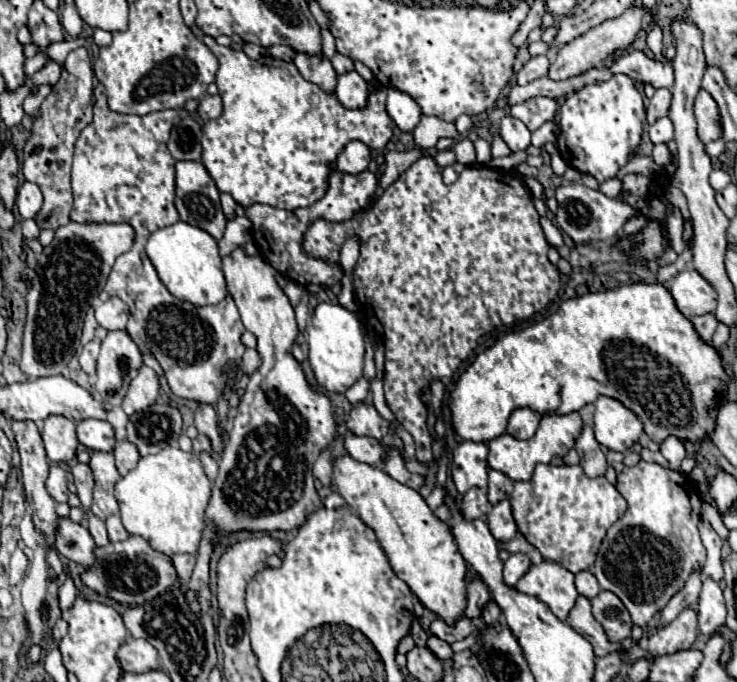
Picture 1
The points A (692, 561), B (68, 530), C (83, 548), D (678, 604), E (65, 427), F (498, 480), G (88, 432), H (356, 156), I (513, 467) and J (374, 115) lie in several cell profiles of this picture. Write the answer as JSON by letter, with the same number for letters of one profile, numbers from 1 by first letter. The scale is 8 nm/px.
{"A":1,"B":2,"C":2,"D":3,"E":4,"F":5,"G":6,"H":7,"I":8,"J":9}

